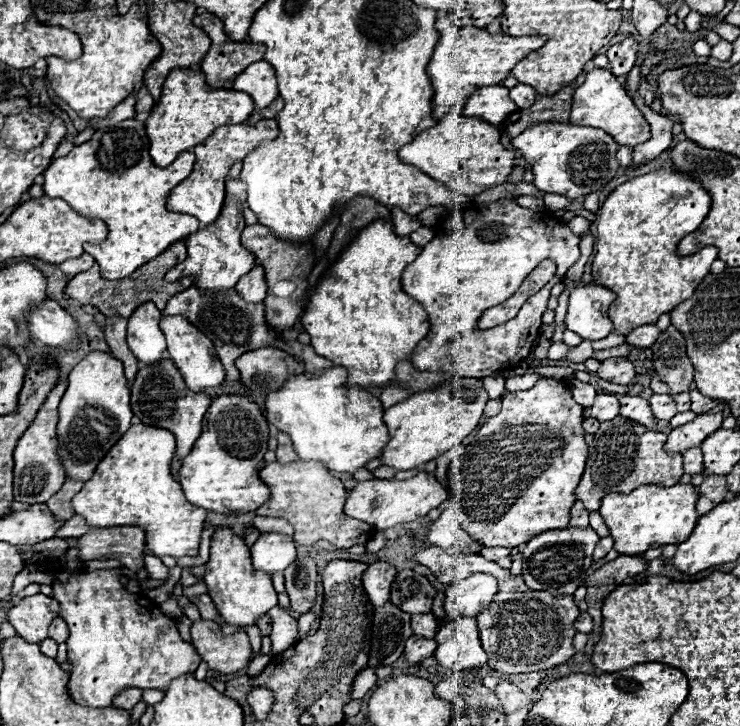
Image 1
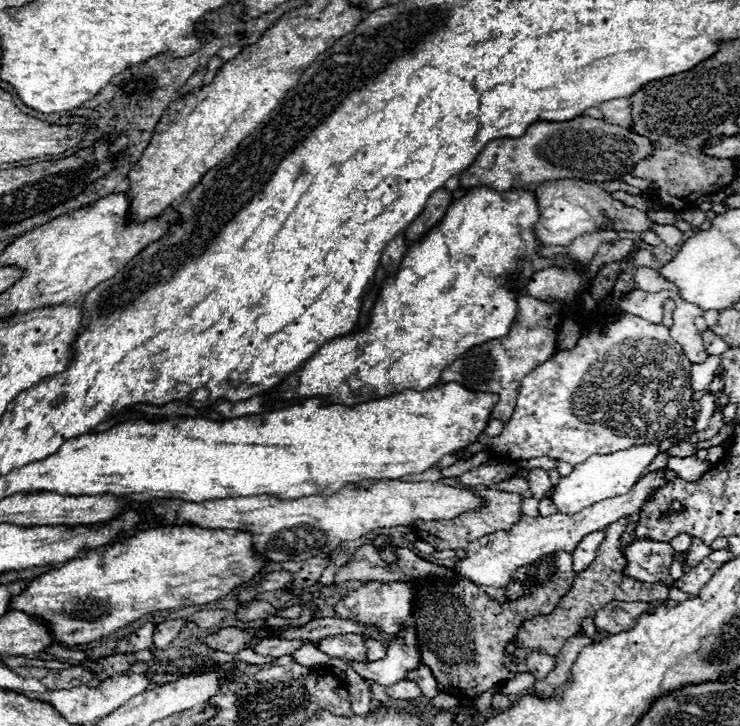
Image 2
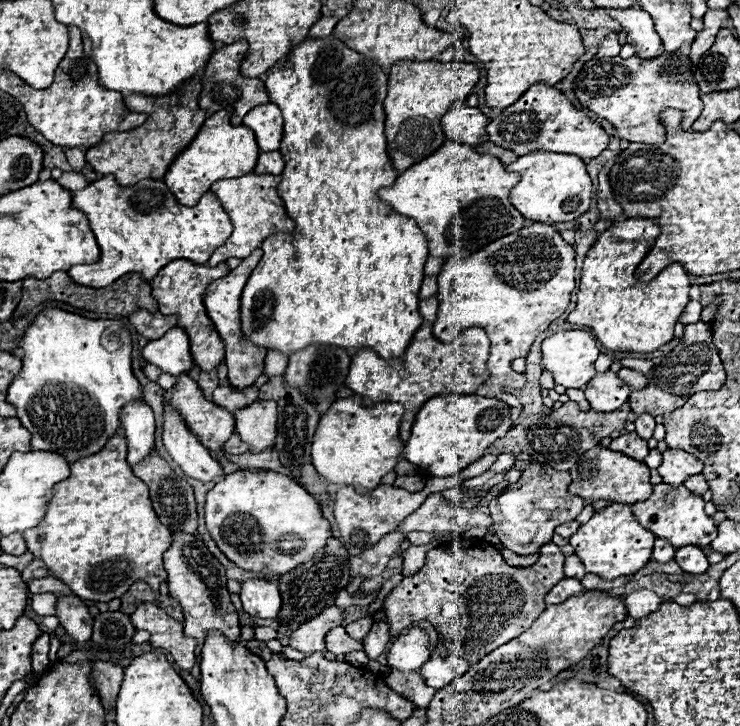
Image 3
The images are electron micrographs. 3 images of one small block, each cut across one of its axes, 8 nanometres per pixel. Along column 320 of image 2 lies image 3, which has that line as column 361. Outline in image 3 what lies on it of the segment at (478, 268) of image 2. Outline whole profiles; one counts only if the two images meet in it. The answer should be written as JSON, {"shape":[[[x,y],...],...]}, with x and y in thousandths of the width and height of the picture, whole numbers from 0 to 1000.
{"shape":[[[586,410],[568,413],[568,433],[573,435],[573,446],[559,457],[546,490],[519,496],[505,482],[481,482],[473,499],[473,510],[468,518],[468,532],[486,543],[495,556],[508,554],[541,554],[546,556],[546,573],[541,584],[541,606],[549,609],[554,603],[554,590],[562,567],[570,562],[576,551],[589,543],[641,543],[649,529],[659,521],[657,496],[662,488],[662,468],[651,452],[632,452],[616,471],[600,474],[584,463],[584,419]]]}

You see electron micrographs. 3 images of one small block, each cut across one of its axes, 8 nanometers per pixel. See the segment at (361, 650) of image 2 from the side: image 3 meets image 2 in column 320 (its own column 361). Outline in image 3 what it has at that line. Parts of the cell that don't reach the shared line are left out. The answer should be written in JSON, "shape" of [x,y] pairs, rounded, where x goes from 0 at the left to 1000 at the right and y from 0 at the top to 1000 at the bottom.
{"shape":[[[457,862],[457,865],[449,865],[443,873],[441,873],[441,895],[451,904],[459,904],[459,901],[470,901],[470,898],[484,898],[484,895],[492,895],[492,887],[489,882],[478,882],[468,873],[465,862]]]}

